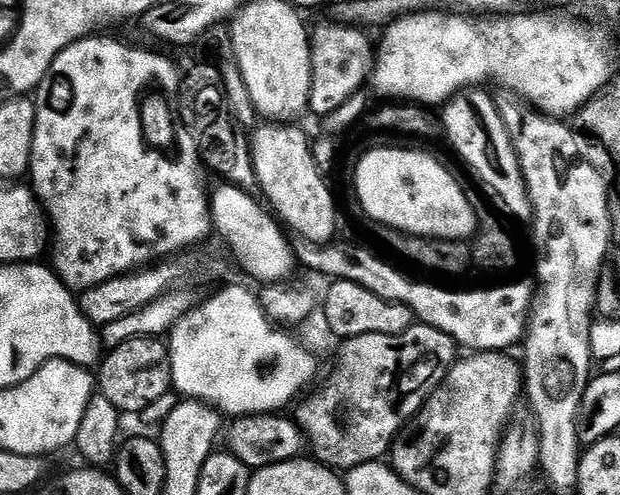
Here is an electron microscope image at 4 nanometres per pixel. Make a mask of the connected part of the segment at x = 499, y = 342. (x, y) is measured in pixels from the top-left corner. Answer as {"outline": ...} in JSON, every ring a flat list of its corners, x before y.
{"outline":[[329,241,319,245,299,242,296,247,297,262,330,281,352,281,376,293,376,297,384,297,384,301,404,304,415,320,450,335,459,348,470,347,466,349,474,353,505,352,510,349,506,347,513,343,518,345,523,342,532,300,532,288,528,284,506,283,503,287,478,287,475,291,449,291,434,283,417,283,414,279,405,279,392,264,385,263,376,252,358,243,337,243]]}

